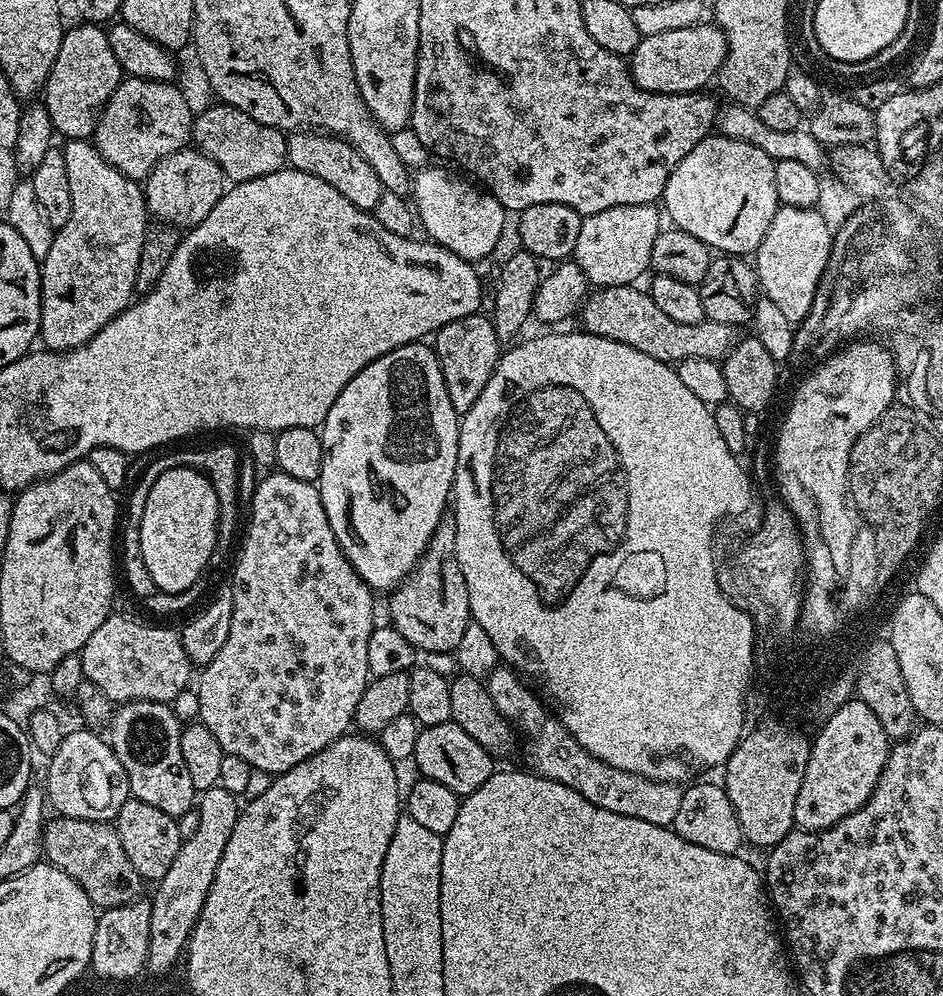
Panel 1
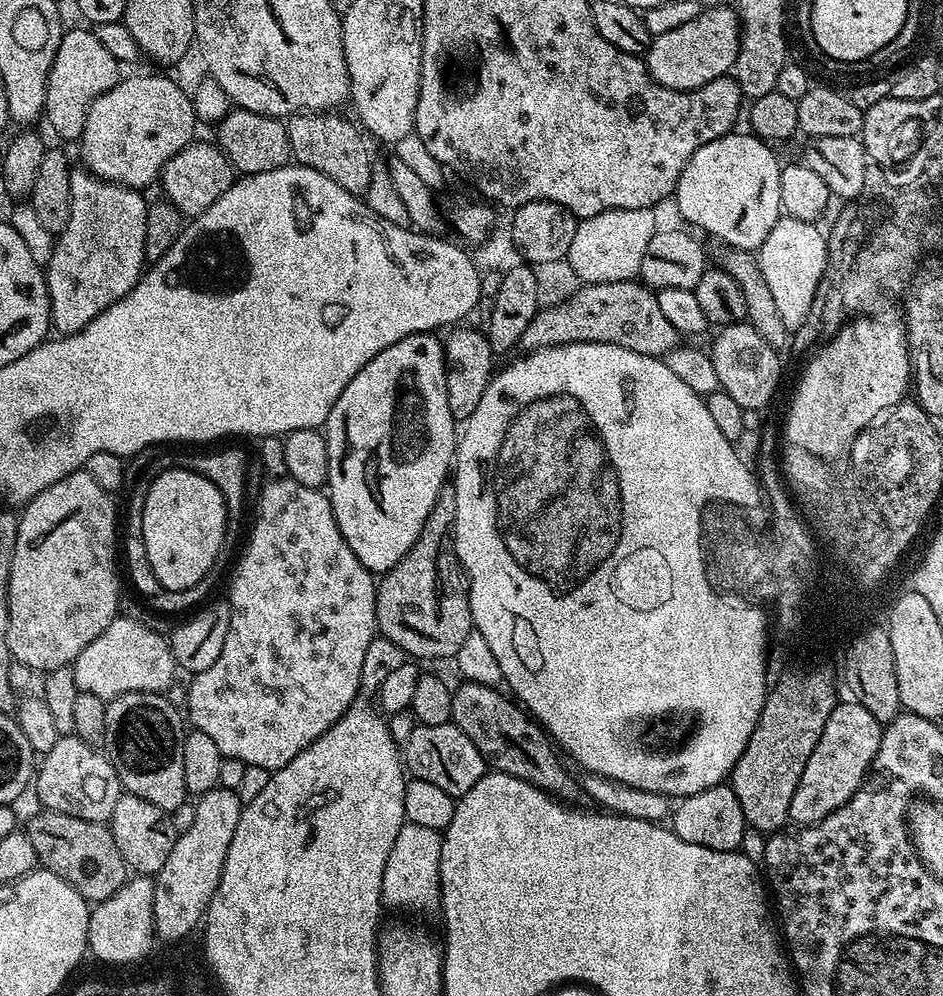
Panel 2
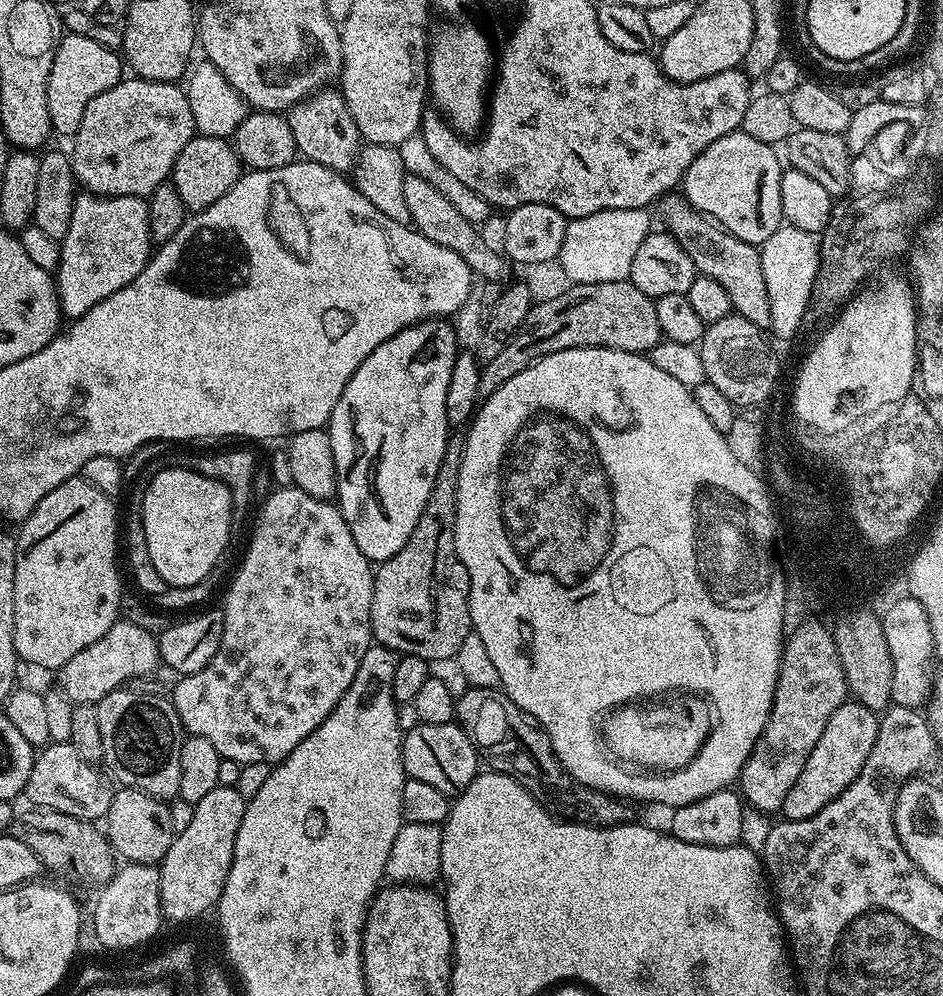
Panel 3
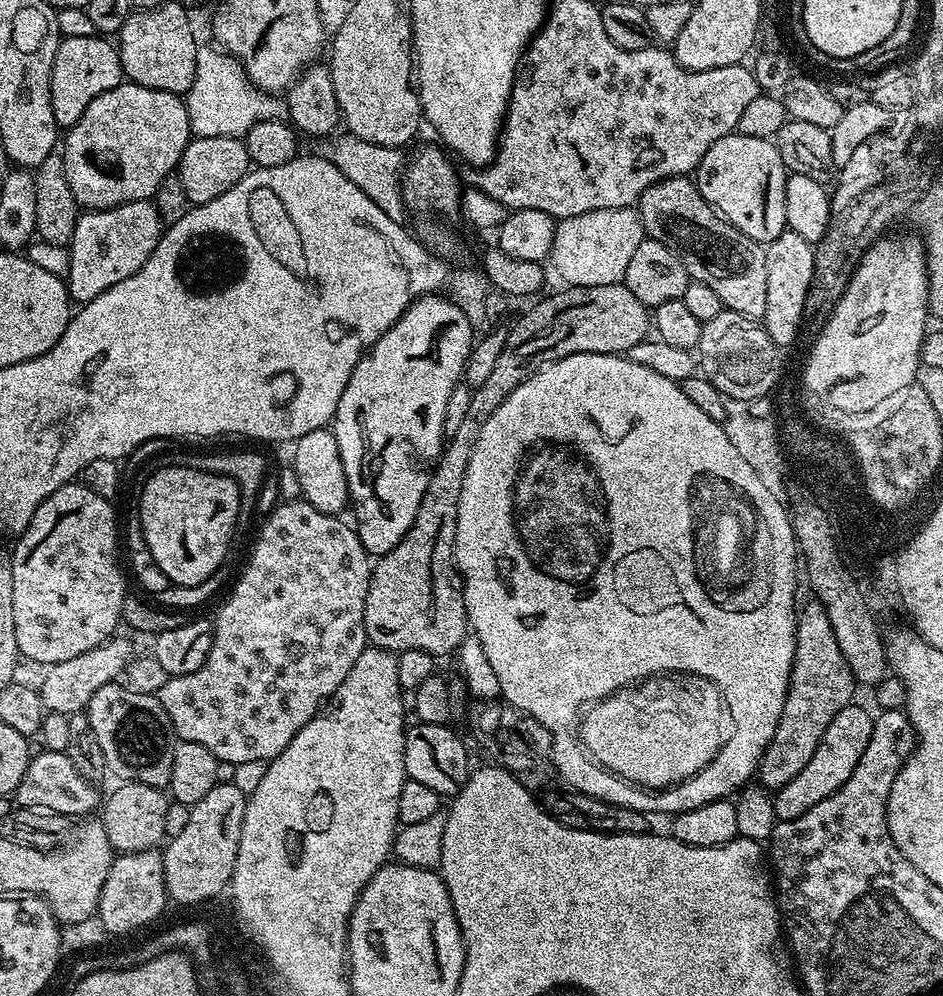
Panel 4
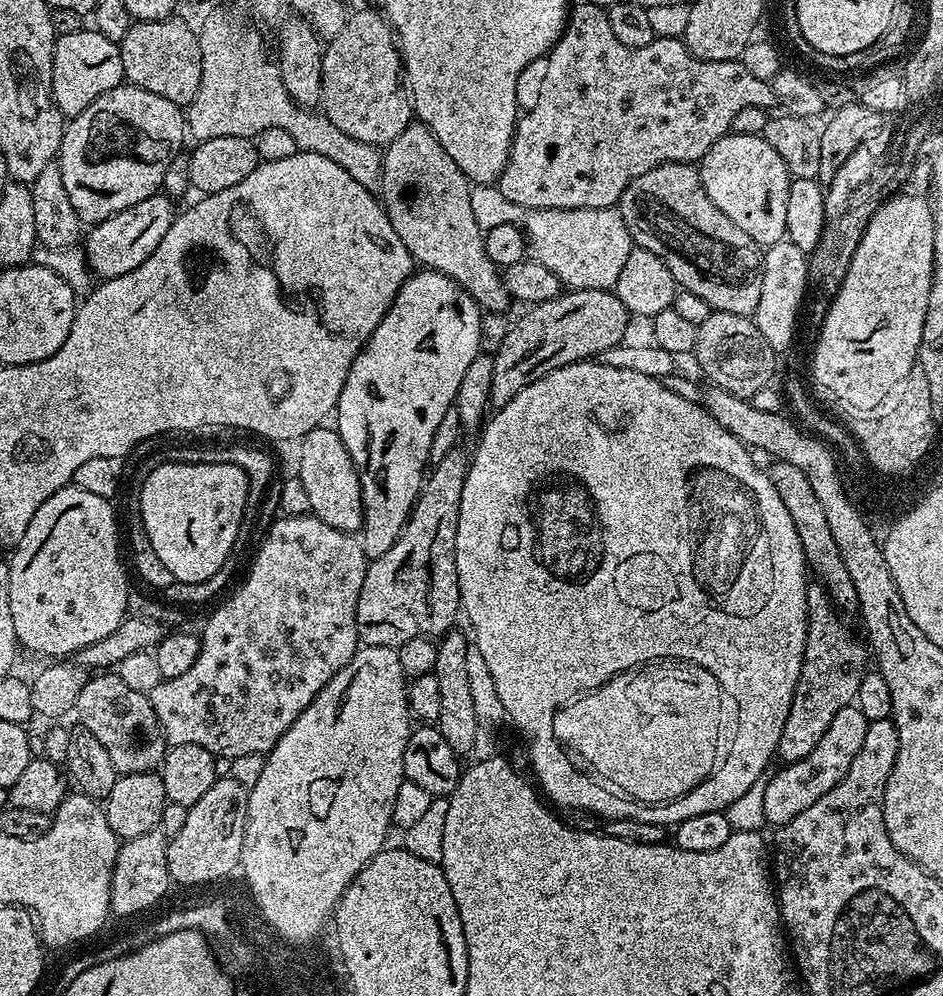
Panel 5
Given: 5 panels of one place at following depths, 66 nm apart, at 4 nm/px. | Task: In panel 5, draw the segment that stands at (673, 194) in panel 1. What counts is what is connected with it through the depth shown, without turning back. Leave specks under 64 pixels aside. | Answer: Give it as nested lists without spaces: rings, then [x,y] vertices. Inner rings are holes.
[[[763,135],[723,136],[698,161],[702,186],[710,194],[710,202],[746,230],[750,238],[761,246],[776,244],[786,236],[786,198],[790,177],[788,167],[776,151],[765,142]]]

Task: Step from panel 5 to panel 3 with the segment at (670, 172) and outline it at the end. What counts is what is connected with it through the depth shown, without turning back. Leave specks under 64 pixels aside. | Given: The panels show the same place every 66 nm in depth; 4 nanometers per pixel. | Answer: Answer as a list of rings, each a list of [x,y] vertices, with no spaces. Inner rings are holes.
[[[669,194],[659,201],[658,209],[664,215],[663,227],[690,254],[697,273],[714,278],[726,294],[730,294],[735,315],[754,322],[761,330],[771,329],[770,294],[766,294],[766,278],[762,274],[762,258],[757,245],[742,242],[727,232],[714,217],[699,212],[683,195]]]

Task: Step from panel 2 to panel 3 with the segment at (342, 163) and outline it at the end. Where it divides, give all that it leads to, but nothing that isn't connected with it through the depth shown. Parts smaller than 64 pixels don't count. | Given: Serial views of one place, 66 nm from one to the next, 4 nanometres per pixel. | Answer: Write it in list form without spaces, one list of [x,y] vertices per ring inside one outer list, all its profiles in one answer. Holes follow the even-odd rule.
[[[325,86],[319,92],[312,93],[289,108],[286,115],[290,130],[294,133],[296,151],[303,159],[341,174],[351,173],[355,169],[362,137],[354,122],[354,114],[350,114],[344,96],[335,87]]]

